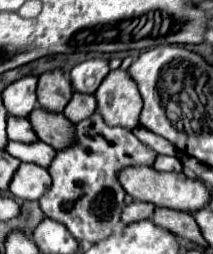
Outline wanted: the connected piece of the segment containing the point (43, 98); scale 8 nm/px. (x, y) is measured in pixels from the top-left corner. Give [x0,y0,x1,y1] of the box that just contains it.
[38,71,72,113]

